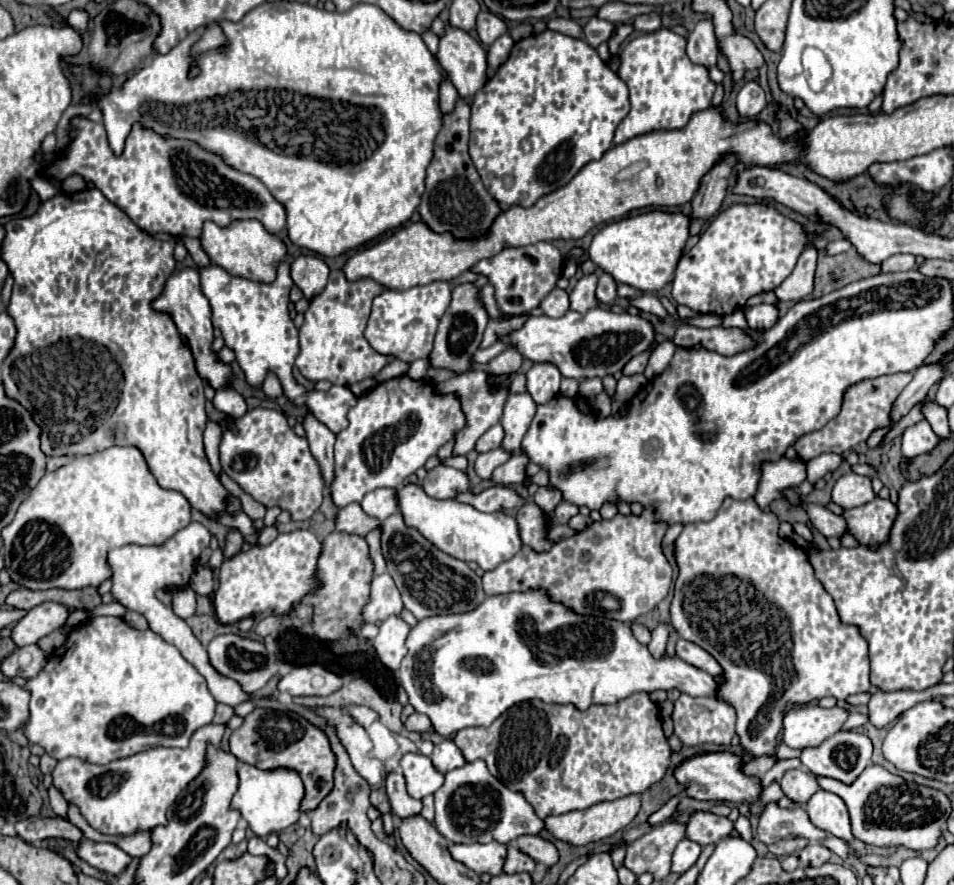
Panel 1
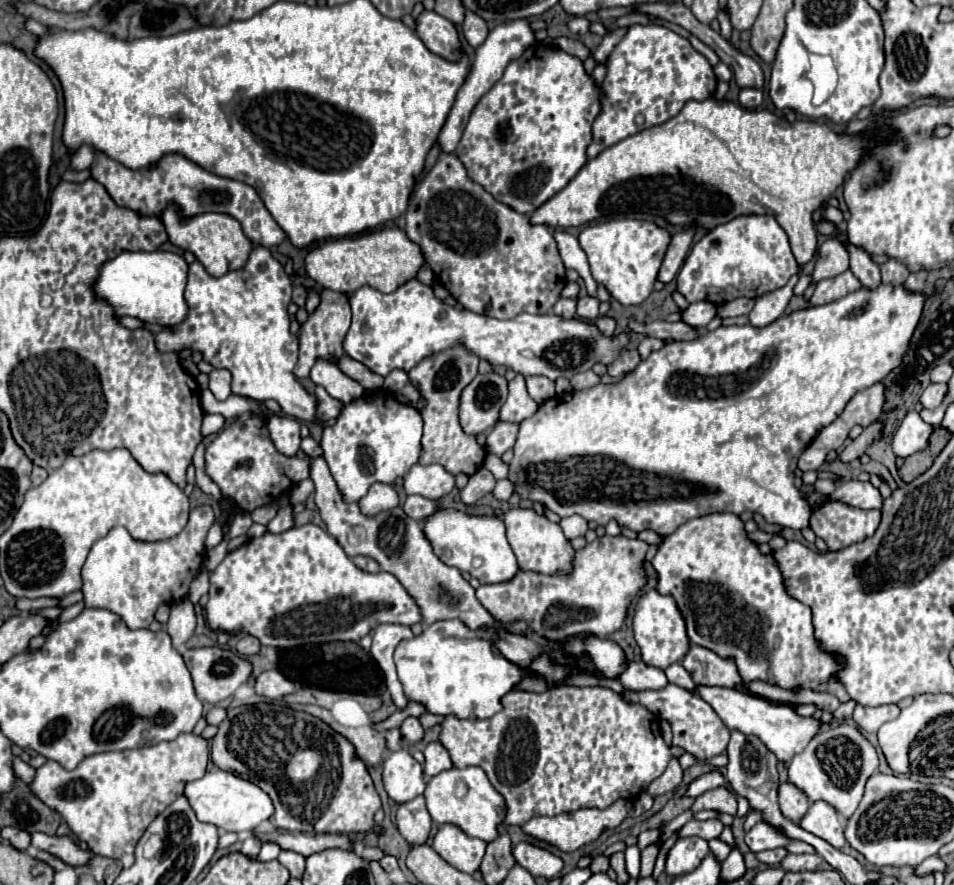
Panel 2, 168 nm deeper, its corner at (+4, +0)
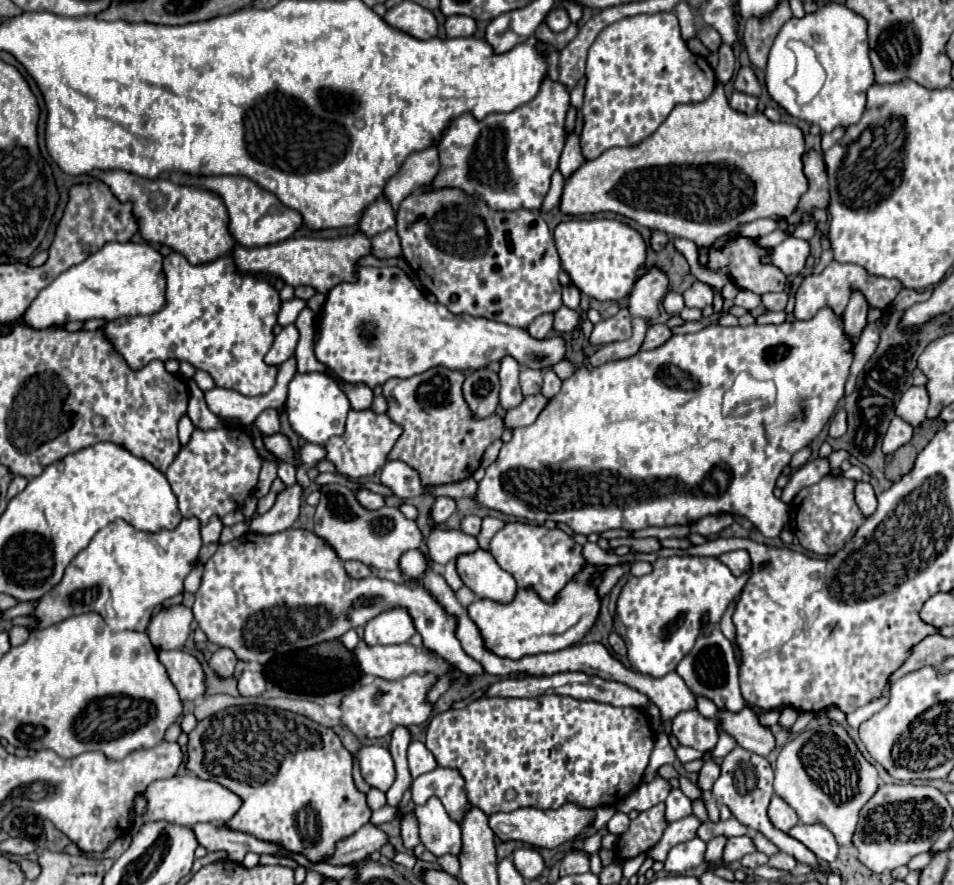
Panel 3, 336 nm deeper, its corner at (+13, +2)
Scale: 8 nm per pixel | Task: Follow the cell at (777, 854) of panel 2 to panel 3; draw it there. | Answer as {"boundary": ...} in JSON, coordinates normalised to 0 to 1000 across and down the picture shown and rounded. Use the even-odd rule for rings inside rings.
{"boundary":[[[797,962],[786,964],[786,966],[782,966],[782,968],[778,971],[778,977],[784,980],[784,982],[790,982],[790,980],[801,977],[801,975],[805,975],[805,966],[801,966],[801,964],[797,964]]]}

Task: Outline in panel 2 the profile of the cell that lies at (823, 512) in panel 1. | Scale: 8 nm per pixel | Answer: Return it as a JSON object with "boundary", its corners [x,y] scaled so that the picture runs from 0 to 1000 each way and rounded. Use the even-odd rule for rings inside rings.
{"boundary":[[[923,320],[919,329],[911,329],[903,324],[882,336],[875,342],[848,347],[848,349],[833,351],[829,356],[821,356],[804,369],[789,369],[789,367],[758,369],[756,367],[754,372],[739,374],[724,385],[701,385],[697,394],[684,397],[678,406],[674,406],[664,419],[659,419],[647,433],[638,433],[638,435],[626,433],[624,437],[601,442],[596,446],[580,449],[571,453],[557,473],[550,473],[546,478],[544,494],[538,505],[540,516],[534,523],[534,544],[540,546],[540,557],[546,564],[552,564],[557,568],[567,568],[575,577],[584,580],[586,584],[609,582],[613,589],[622,589],[632,595],[638,591],[638,586],[645,586],[651,595],[657,595],[666,602],[682,598],[699,607],[722,586],[731,586],[745,580],[777,582],[779,577],[798,580],[804,591],[812,591],[827,598],[842,598],[848,593],[850,573],[831,548],[838,514],[863,482],[867,482],[882,469],[882,464],[886,462],[886,458],[898,442],[921,433],[923,426],[928,426],[928,421],[932,421],[932,417],[936,417],[936,412],[944,408],[944,399],[953,394],[953,381],[957,379],[957,372],[961,369],[961,358],[965,358],[968,342],[970,342],[970,336],[965,331],[951,331],[947,324],[932,327],[932,322]]]}

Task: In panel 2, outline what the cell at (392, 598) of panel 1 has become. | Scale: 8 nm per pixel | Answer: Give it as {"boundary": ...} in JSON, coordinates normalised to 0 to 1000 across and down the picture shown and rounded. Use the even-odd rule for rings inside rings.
{"boundary":[[[328,591],[307,595],[292,605],[278,602],[274,607],[259,609],[251,620],[240,623],[221,647],[215,697],[223,713],[259,715],[269,720],[276,731],[286,733],[307,733],[311,729],[347,724],[374,727],[399,704],[433,706],[443,702],[435,677],[410,647],[383,647],[374,643],[353,609]]]}

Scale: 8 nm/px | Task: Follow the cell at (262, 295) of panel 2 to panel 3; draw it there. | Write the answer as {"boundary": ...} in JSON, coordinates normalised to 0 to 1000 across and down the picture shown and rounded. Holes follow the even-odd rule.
{"boundary":[[[180,286],[172,293],[172,308],[176,315],[174,322],[174,347],[168,354],[155,358],[126,358],[115,363],[109,374],[111,381],[119,388],[119,392],[128,399],[138,417],[147,417],[149,412],[168,406],[187,406],[197,408],[205,417],[218,419],[226,433],[226,437],[245,440],[254,446],[277,446],[289,435],[289,424],[294,412],[281,412],[277,408],[279,399],[287,388],[287,367],[294,351],[294,331],[279,315],[264,315],[264,311],[252,311],[247,302],[243,302],[243,293],[239,288],[214,297],[199,299],[193,288]]]}

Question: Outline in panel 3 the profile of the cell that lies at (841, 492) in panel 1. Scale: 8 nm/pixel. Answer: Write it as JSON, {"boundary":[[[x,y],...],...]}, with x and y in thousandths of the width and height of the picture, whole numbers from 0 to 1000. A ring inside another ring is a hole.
{"boundary":[[[899,544],[899,546],[897,546],[897,553],[895,553],[895,559],[897,559],[897,568],[899,568],[904,582],[906,582],[906,584],[914,582],[916,575],[918,575],[914,548],[912,548],[912,546],[906,546],[906,544]]]}

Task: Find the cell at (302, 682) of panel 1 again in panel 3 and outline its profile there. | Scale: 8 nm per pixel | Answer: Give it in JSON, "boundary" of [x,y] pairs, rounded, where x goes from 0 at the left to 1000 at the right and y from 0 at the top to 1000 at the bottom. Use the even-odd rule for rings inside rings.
{"boundary":[[[254,758],[252,767],[249,767],[249,781],[256,788],[264,788],[264,785],[275,785],[279,776],[279,767],[275,760],[270,758]]]}

